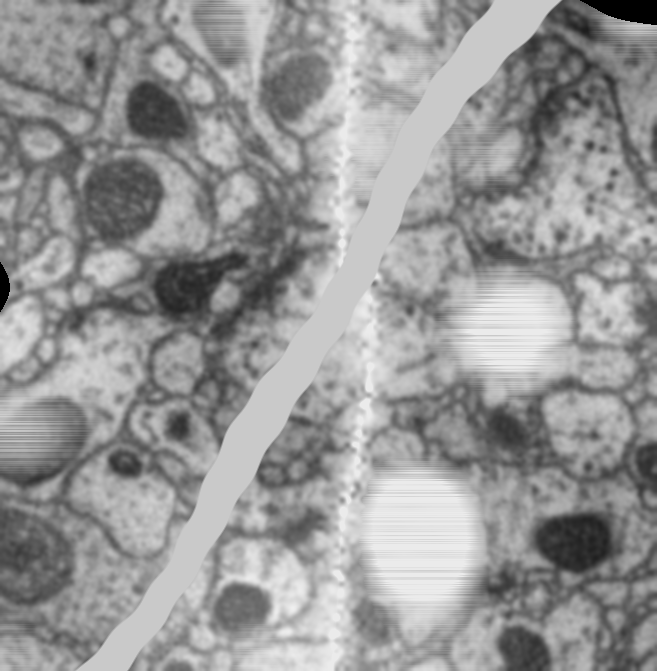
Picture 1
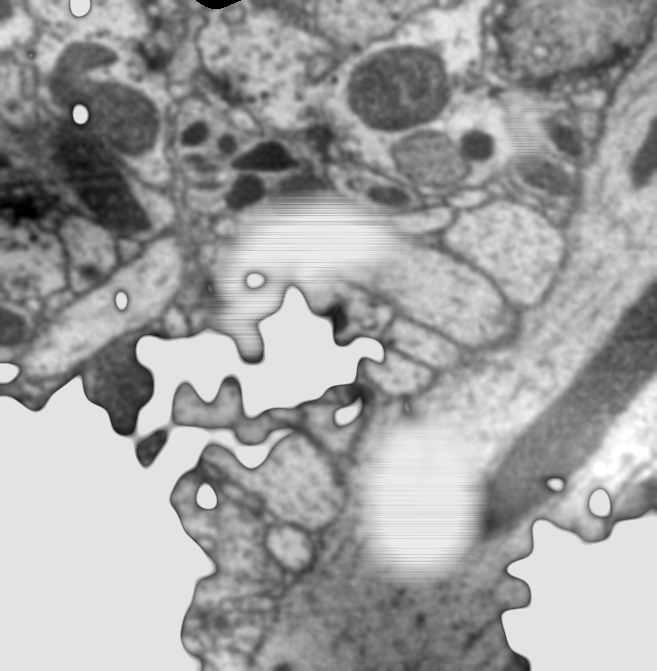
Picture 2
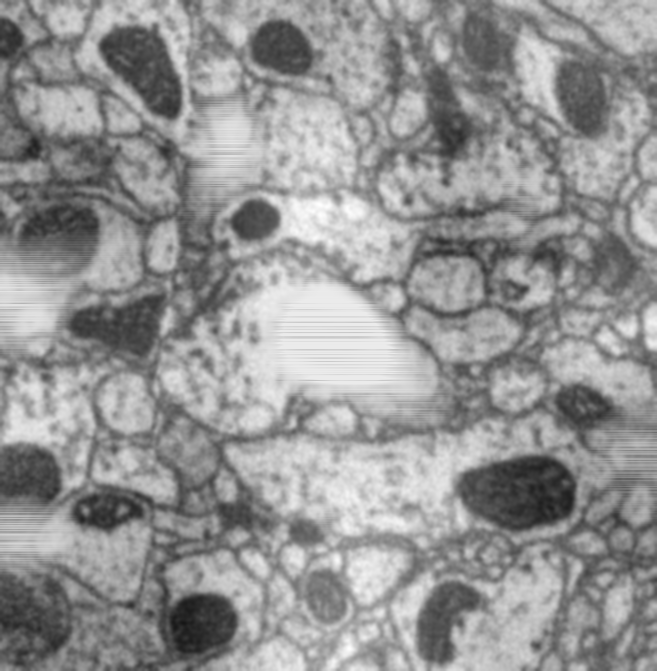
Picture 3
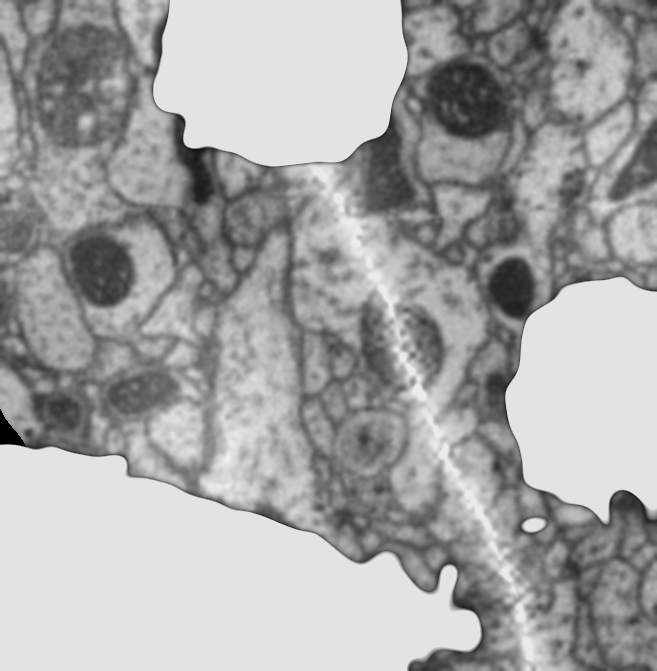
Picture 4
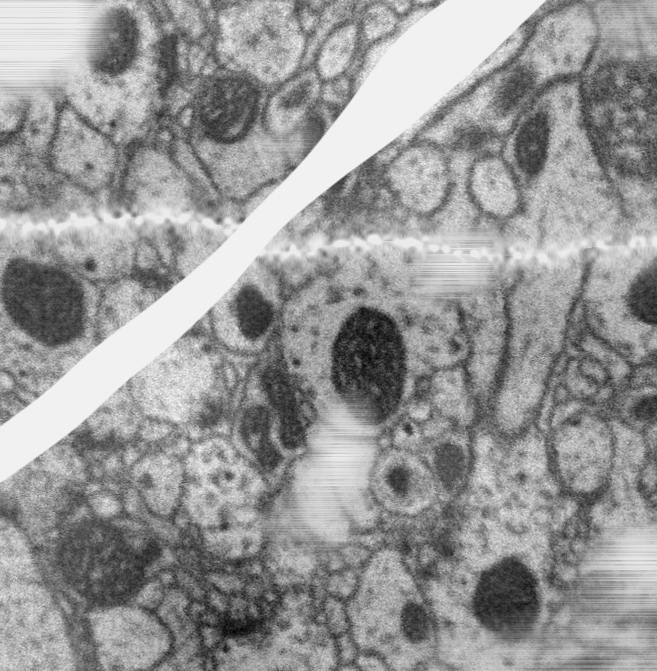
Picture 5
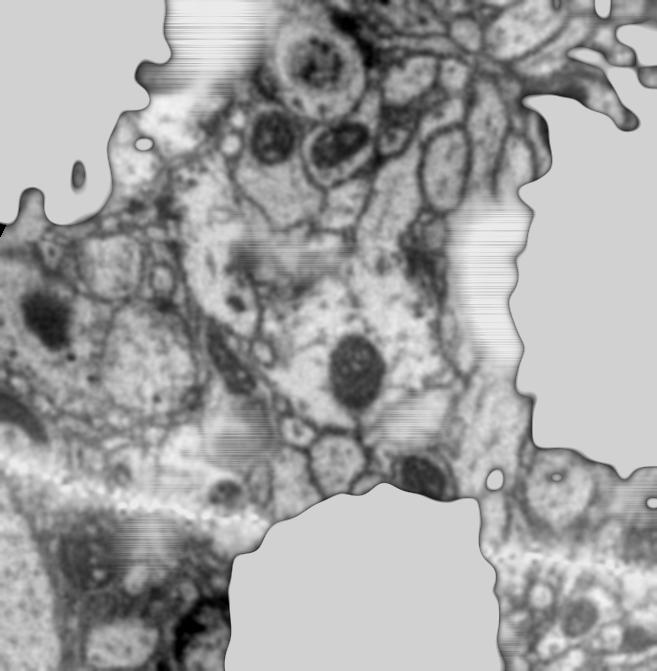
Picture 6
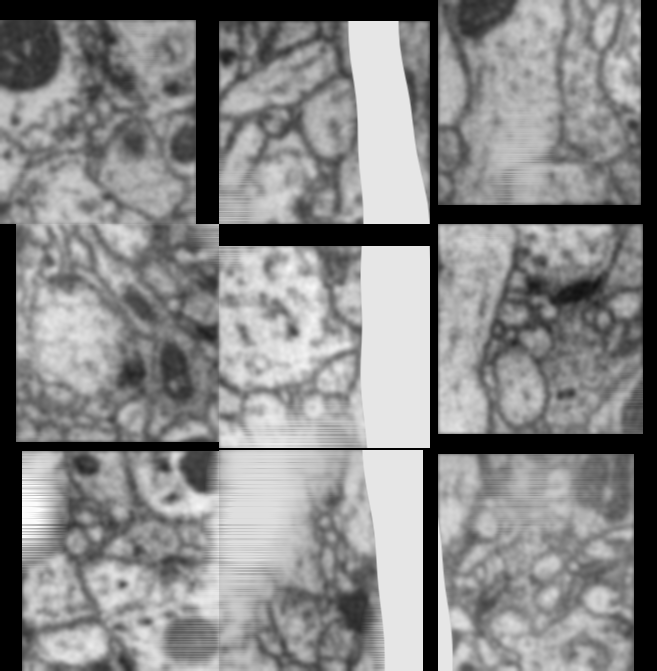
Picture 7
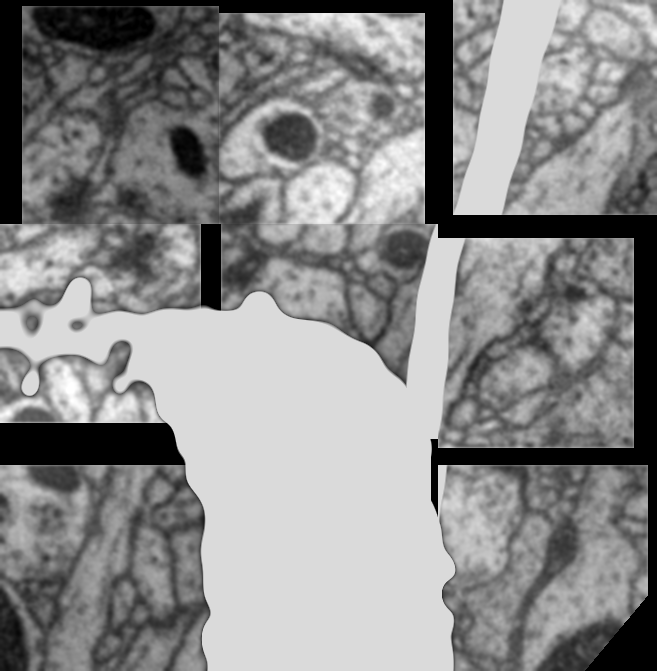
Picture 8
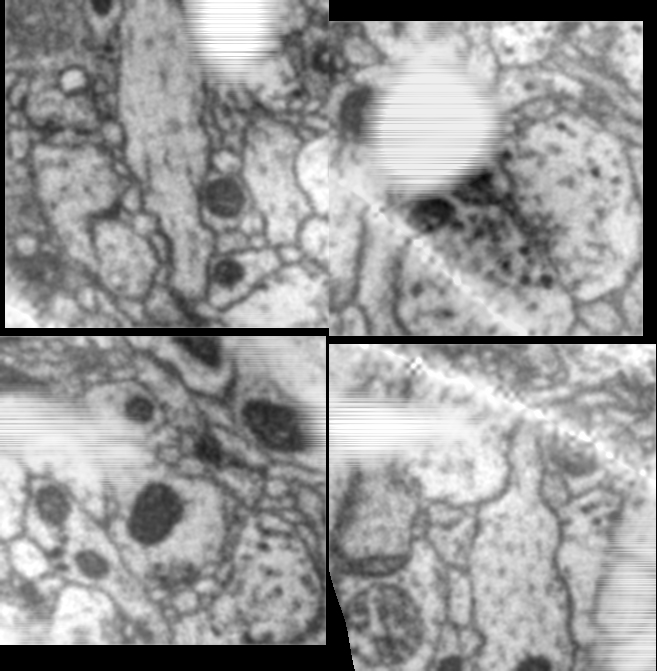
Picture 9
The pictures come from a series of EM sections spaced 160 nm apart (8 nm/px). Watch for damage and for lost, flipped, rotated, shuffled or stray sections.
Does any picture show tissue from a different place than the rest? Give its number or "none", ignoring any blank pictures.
2

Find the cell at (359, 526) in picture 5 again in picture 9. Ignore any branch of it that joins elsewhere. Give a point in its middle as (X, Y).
(323, 243)

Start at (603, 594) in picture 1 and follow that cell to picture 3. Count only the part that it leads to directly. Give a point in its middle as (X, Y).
(584, 543)

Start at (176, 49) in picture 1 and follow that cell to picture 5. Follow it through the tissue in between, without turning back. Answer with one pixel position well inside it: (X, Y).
(115, 71)

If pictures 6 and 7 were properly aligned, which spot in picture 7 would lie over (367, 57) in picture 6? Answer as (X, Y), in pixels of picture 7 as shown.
(234, 35)

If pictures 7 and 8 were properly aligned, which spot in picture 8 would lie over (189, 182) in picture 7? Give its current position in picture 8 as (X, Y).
(118, 359)

